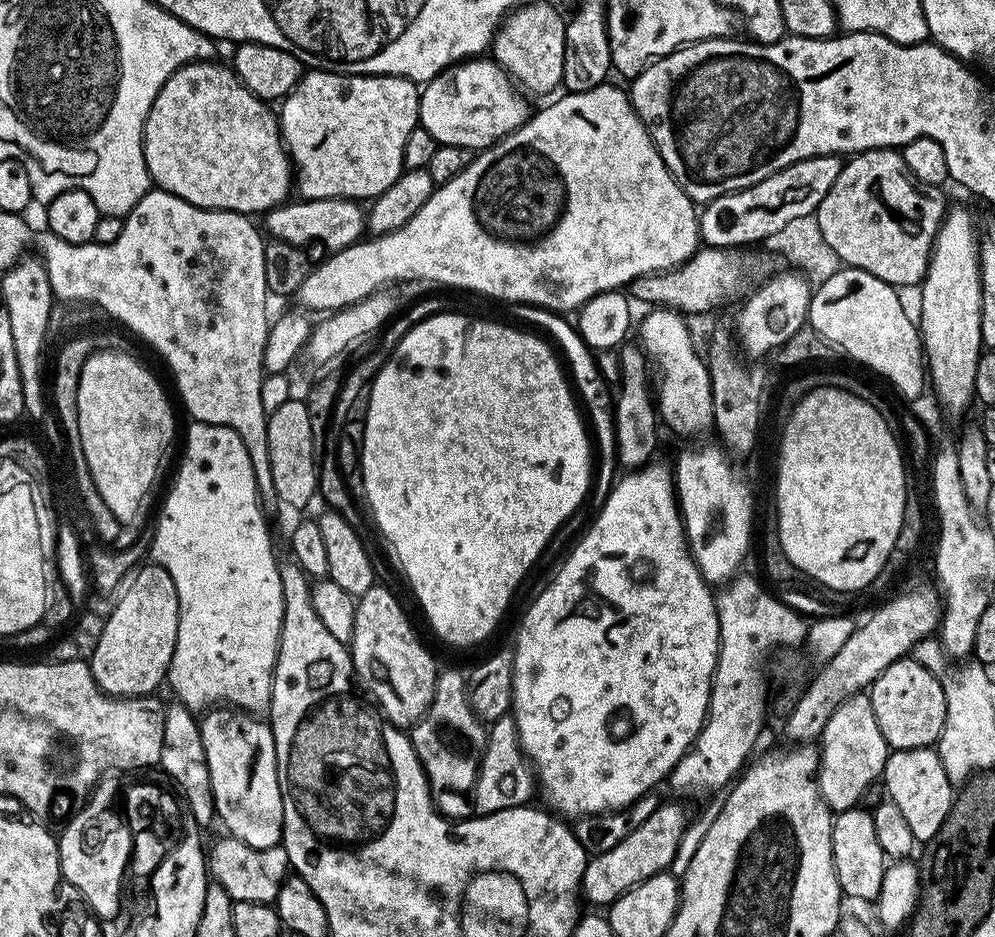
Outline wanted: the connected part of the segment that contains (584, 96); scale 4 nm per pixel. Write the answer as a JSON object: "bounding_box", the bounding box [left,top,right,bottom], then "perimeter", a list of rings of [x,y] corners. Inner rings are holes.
{"bounding_box":[295,82,702,314],"perimeter":[[[605,82],[594,86],[594,90],[569,92],[561,97],[561,100],[546,105],[541,112],[533,111],[520,128],[501,138],[497,144],[477,151],[470,166],[466,166],[466,170],[462,170],[458,178],[450,178],[450,182],[439,185],[426,202],[426,206],[422,206],[422,210],[418,210],[418,214],[414,214],[414,218],[406,222],[406,226],[385,236],[361,239],[346,246],[341,252],[325,255],[325,260],[313,267],[306,282],[298,286],[295,303],[300,303],[297,305],[309,314],[331,314],[342,308],[354,306],[375,292],[392,286],[388,284],[398,283],[399,280],[429,280],[432,284],[445,284],[448,288],[465,288],[468,292],[481,292],[482,295],[493,296],[496,300],[521,300],[524,304],[537,304],[535,307],[540,310],[572,314],[595,295],[615,292],[652,272],[668,272],[671,268],[686,263],[702,244],[697,205],[682,190],[682,186],[660,157],[660,152],[650,138],[646,126],[640,121],[638,113],[632,109],[632,101],[626,95],[625,89],[623,92],[622,89],[615,88],[612,82]]]}

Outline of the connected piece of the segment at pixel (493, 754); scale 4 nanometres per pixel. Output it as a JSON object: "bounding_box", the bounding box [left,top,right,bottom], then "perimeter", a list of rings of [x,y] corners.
{"bounding_box":[472,714,538,816],"perimeter":[[[511,714],[491,721],[488,728],[488,744],[480,759],[480,769],[476,775],[476,785],[472,787],[473,809],[479,815],[489,816],[498,810],[510,810],[511,808],[523,808],[529,803],[528,800],[538,792],[538,781],[536,773],[525,756],[518,730],[516,719]]]}

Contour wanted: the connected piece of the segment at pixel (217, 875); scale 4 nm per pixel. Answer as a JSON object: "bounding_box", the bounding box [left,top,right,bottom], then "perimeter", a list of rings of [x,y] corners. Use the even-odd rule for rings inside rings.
{"bounding_box":[206,834,290,904],"perimeter":[[[224,834],[221,840],[210,844],[206,859],[211,879],[220,884],[222,890],[226,890],[232,901],[245,900],[272,904],[290,872],[288,855],[283,846],[251,848],[249,844],[231,834]]]}

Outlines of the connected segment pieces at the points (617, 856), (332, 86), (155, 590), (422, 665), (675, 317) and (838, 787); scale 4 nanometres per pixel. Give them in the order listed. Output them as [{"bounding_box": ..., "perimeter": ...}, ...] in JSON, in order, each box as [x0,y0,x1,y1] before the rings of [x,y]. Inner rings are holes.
[{"bounding_box":[580,802,690,906],"perimeter":[[[662,802],[658,810],[654,810],[654,814],[650,814],[650,818],[646,818],[646,822],[638,826],[638,830],[633,830],[623,842],[618,842],[614,850],[606,850],[606,854],[598,854],[589,859],[580,883],[583,899],[587,903],[589,900],[592,904],[610,906],[622,894],[646,882],[646,878],[654,878],[660,872],[668,872],[689,823],[690,816],[684,813],[682,805]]]},{"bounding_box":[278,70,421,202],"perimeter":[[[308,70],[300,77],[291,92],[284,97],[278,108],[280,122],[280,136],[284,139],[284,147],[294,165],[294,188],[305,200],[355,200],[368,202],[382,194],[405,171],[402,150],[406,150],[406,138],[410,138],[410,130],[418,127],[420,118],[420,93],[421,89],[405,76],[349,76],[343,72],[326,72],[323,70]]]},{"bounding_box":[90,562,180,696],"perimeter":[[[148,562],[135,569],[134,575],[127,581],[119,596],[120,601],[113,606],[112,613],[107,613],[102,639],[98,642],[90,661],[92,677],[96,679],[97,686],[110,696],[152,696],[155,688],[165,683],[168,667],[174,658],[180,609],[178,590],[174,590],[174,578],[170,578],[170,574],[166,574],[162,566]]]},{"bounding_box":[350,586,438,730],"perimeter":[[[373,586],[356,600],[354,634],[350,645],[352,666],[358,680],[360,676],[361,682],[368,687],[367,695],[375,701],[379,711],[397,728],[408,730],[426,715],[428,707],[432,704],[438,667],[436,668],[435,658],[428,653],[427,646],[416,637],[416,632],[412,629],[412,624],[408,621],[408,616],[404,613],[399,598],[390,589],[380,587]]]},{"bounding_box":[638,306,713,436],"perimeter":[[[659,306],[640,324],[638,343],[645,356],[660,371],[658,388],[658,416],[672,432],[680,436],[700,436],[713,427],[711,374],[703,355],[696,353],[692,332],[681,313]]]},{"bounding_box":[818,694,889,813],"perimeter":[[[857,694],[839,704],[826,722],[824,733],[818,741],[820,770],[818,783],[820,796],[833,813],[845,812],[861,803],[864,791],[879,781],[888,761],[889,747],[878,722],[874,718],[872,701],[867,695]]]}]

